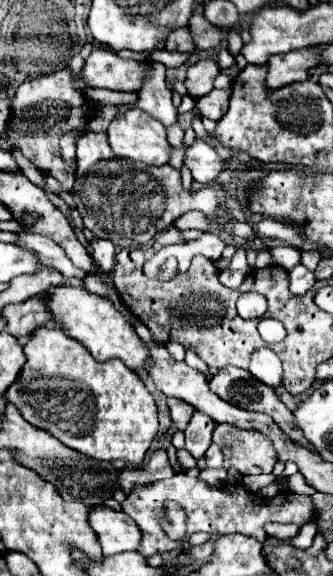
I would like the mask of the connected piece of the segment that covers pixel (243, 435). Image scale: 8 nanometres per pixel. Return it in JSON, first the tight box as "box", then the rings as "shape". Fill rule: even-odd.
{"box":[213,423,277,475],"shape":[[[221,423],[213,431],[217,445],[231,447],[231,465],[241,475],[271,473],[277,461],[277,451],[271,439],[259,431],[245,431],[229,423]]]}

